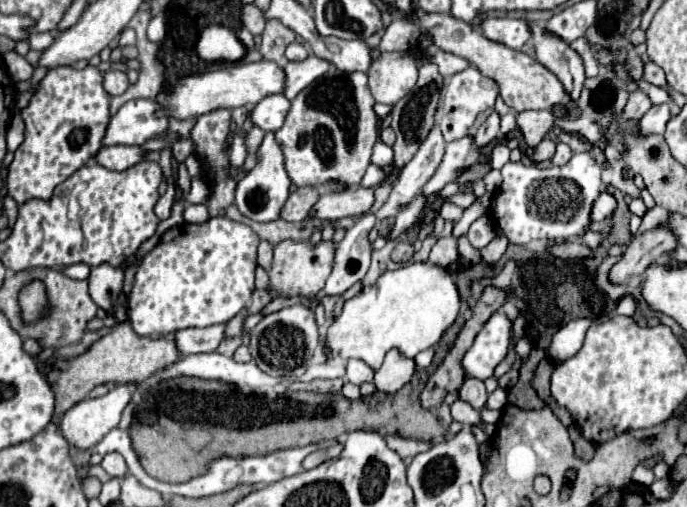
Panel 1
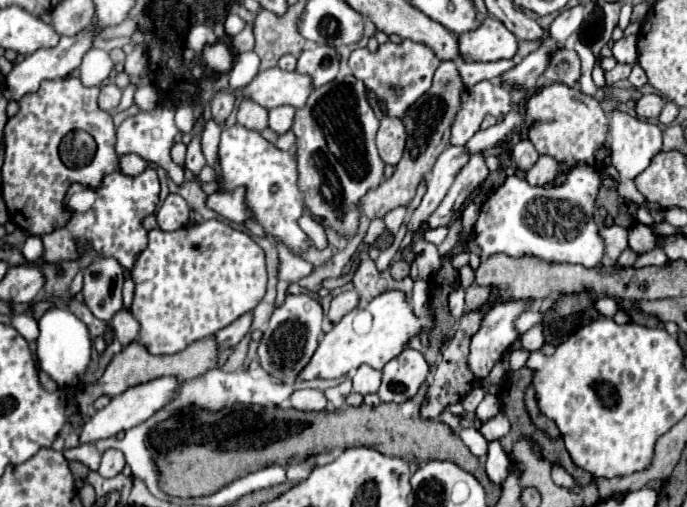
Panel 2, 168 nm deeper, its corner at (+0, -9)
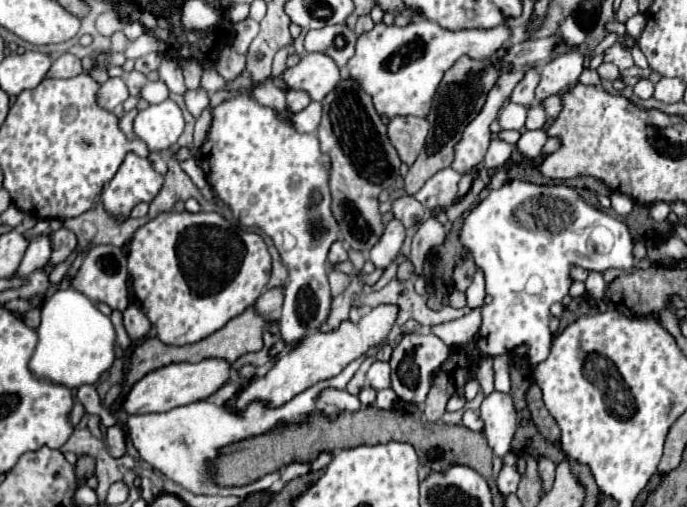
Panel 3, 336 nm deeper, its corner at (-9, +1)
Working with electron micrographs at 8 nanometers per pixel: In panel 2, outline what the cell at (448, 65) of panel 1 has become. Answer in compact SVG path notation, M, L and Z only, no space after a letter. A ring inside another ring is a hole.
M498 60L498 62L458 62L458 74L464 86L474 86L482 80L494 80L502 76L506 70L514 66L512 60Z

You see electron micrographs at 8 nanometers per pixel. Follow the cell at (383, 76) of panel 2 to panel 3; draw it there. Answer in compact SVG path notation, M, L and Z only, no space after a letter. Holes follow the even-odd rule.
M507 18L505 24L493 30L459 30L449 32L429 20L415 20L407 26L375 24L371 32L365 32L357 40L357 50L347 62L347 74L361 84L361 90L373 98L373 106L379 116L427 116L439 82L461 56L475 60L493 56L509 38L513 28L523 26L523 18Z

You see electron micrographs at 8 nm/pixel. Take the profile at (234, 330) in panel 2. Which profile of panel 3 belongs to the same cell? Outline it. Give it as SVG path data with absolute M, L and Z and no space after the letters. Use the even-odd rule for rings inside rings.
M283 286L267 290L267 292L257 300L255 308L257 308L257 312L261 312L263 316L279 318L279 314L281 314L281 304L283 304Z

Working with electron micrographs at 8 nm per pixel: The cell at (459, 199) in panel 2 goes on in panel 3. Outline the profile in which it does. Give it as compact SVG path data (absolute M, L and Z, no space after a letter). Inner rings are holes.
M429 218L419 226L419 230L413 238L411 254L409 254L409 260L415 266L415 274L423 274L423 264L425 264L425 258L427 258L429 250L433 246L443 244L443 240L445 240L445 228L435 218Z

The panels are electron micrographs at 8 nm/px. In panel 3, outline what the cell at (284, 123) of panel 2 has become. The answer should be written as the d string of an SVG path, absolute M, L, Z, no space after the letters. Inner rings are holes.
M289 90L287 92L287 110L293 114L307 108L309 102L311 102L311 98L307 92L301 92L301 90Z

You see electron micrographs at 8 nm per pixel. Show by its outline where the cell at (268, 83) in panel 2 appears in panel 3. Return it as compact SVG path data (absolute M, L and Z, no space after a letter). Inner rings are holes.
M313 52L313 54L305 54L297 66L287 68L283 80L291 90L305 90L311 94L311 100L323 100L341 82L341 70L331 56L325 56L323 52Z

